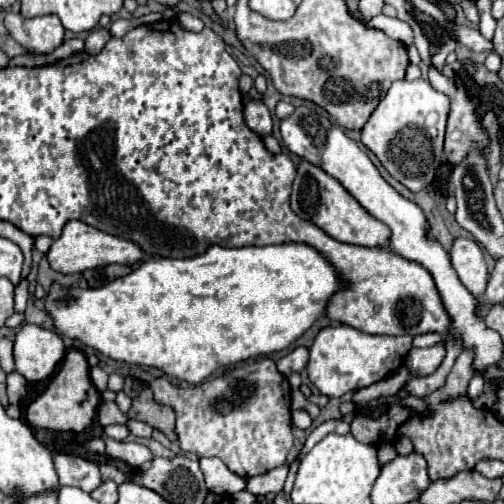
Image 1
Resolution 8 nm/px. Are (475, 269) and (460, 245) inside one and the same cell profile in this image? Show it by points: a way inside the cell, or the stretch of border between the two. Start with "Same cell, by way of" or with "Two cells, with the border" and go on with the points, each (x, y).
Same cell, by way of (470, 246)

